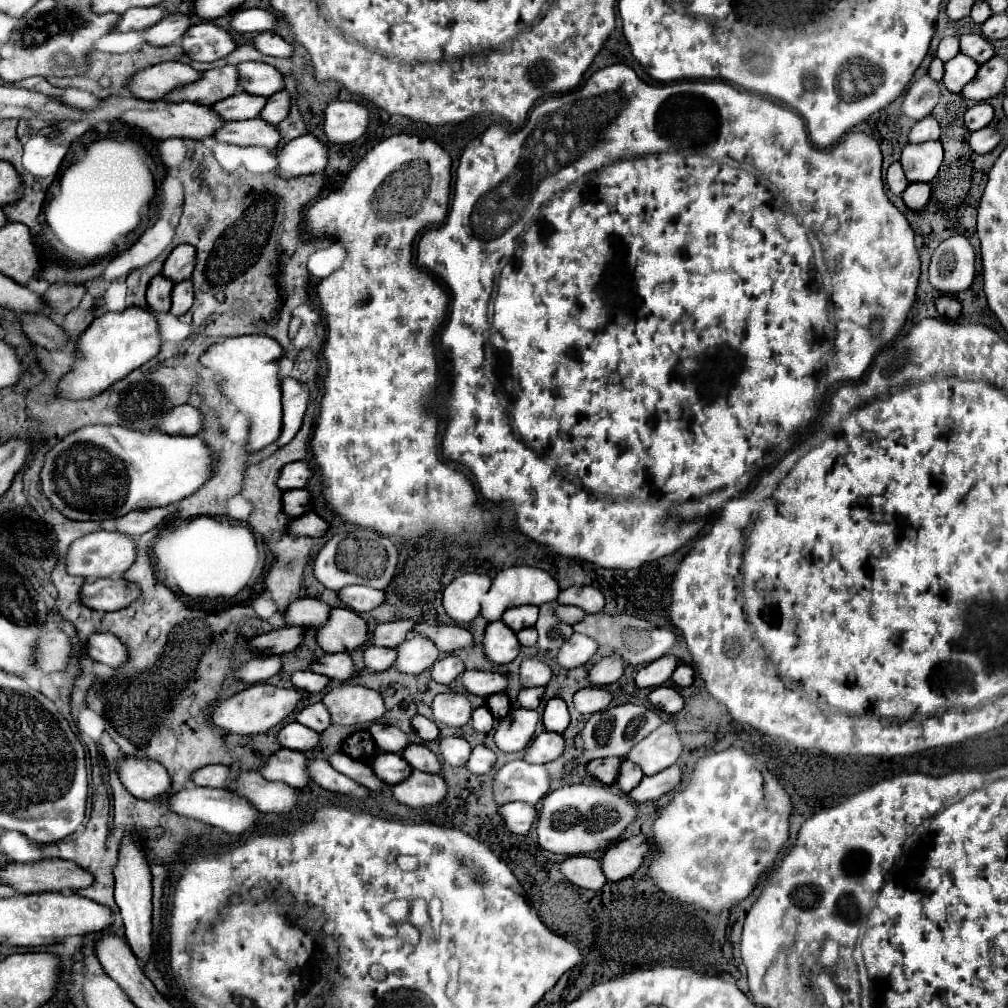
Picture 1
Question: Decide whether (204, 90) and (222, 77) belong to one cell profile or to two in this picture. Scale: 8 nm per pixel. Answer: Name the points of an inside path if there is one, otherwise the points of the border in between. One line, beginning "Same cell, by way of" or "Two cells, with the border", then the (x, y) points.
Same cell, by way of (215, 84)

